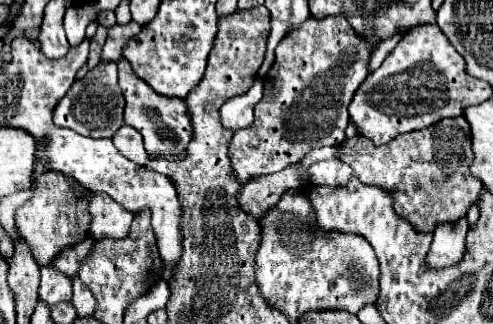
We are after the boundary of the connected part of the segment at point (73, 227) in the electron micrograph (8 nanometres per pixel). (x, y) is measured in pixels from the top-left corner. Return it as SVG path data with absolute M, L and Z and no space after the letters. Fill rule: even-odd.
M46 172L36 178L36 190L32 198L16 210L16 228L28 242L32 256L40 266L50 264L64 248L74 246L88 236L88 198L90 192L82 184L68 176L62 176L60 172Z

